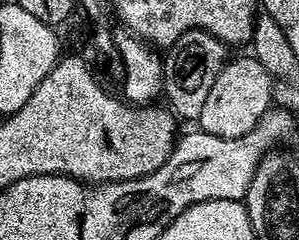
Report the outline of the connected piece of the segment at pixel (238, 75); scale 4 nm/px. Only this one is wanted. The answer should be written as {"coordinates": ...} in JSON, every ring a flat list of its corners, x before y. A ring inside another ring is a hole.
{"coordinates":[[254,56,227,60,220,75,216,75,216,83,212,83,212,91,208,91,208,99,204,99,204,111,200,111,197,128,200,127,202,133,224,139,248,135,272,107,272,98,276,93,276,85,273,83,270,72]]}

